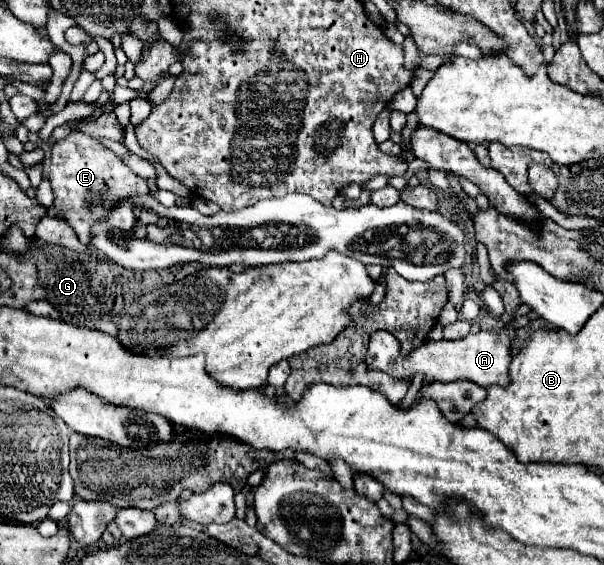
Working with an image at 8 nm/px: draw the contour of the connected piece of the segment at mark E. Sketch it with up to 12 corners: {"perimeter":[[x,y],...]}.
{"perimeter":[[97,137],[53,145],[47,215],[91,245],[119,201],[149,195],[143,177]]}

